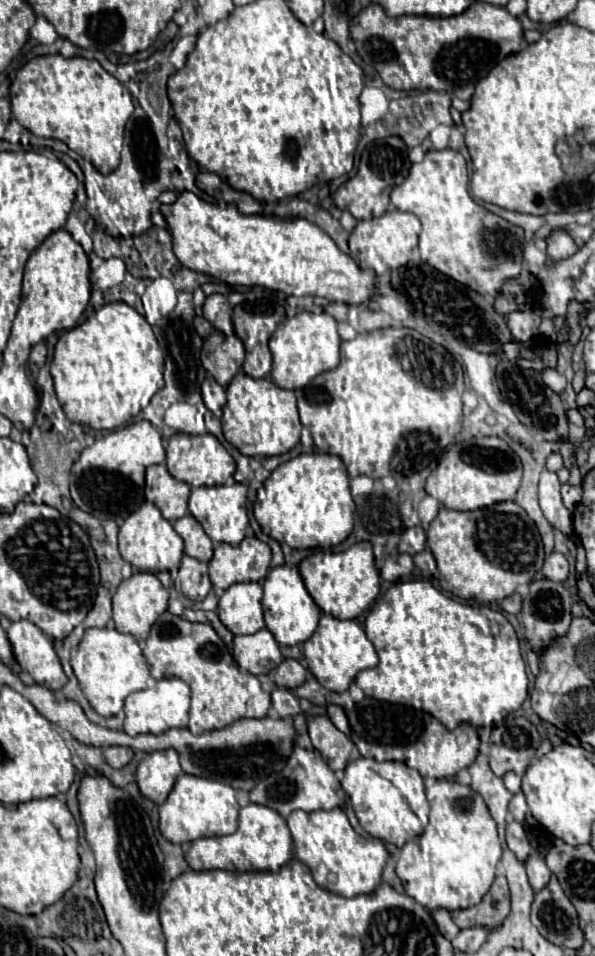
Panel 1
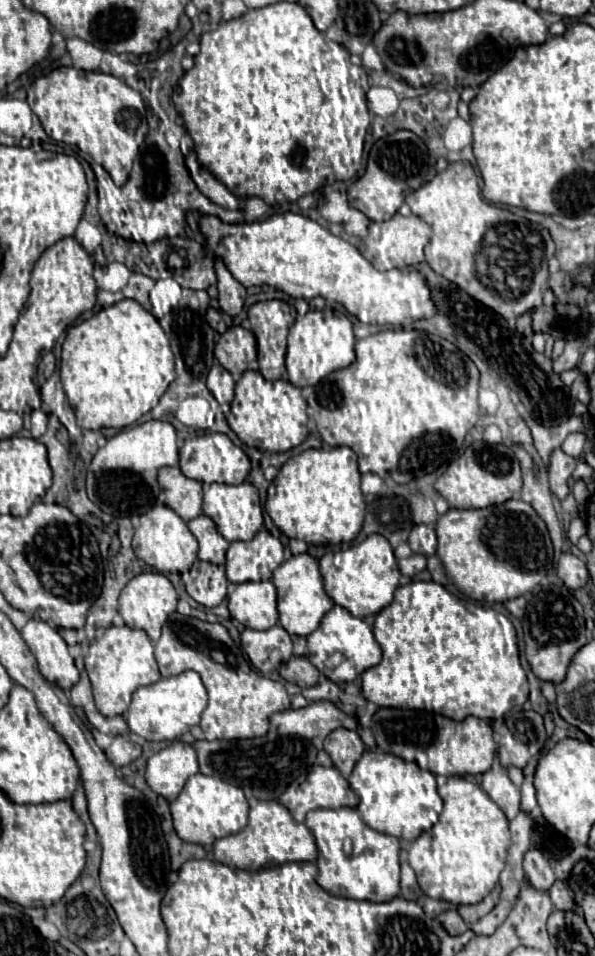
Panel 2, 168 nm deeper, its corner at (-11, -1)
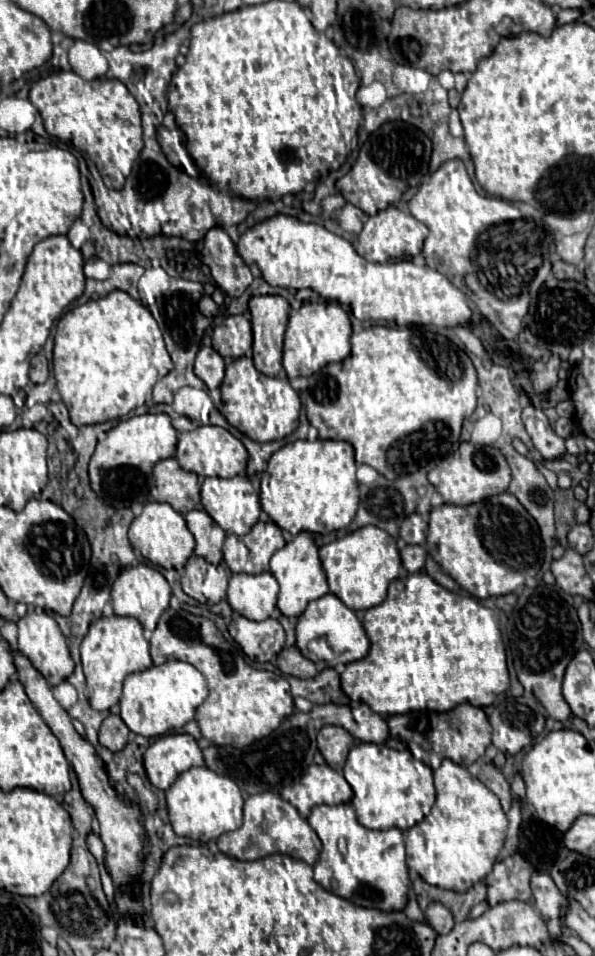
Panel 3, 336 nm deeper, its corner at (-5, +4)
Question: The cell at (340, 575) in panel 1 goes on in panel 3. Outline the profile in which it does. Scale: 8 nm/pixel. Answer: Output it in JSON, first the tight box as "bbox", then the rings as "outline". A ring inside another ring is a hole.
{"bbox":[321,526,401,610],"outline":[[[363,526],[335,542],[321,546],[321,562],[327,574],[329,590],[351,610],[367,610],[381,604],[387,596],[387,586],[399,576],[401,556],[397,542],[377,526]]]}

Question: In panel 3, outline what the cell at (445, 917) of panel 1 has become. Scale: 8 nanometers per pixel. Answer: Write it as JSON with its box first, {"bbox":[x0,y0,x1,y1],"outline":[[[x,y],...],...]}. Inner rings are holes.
{"bbox":[425,902,455,934],"outline":[[[431,902],[425,910],[425,922],[433,926],[437,934],[449,934],[449,930],[455,926],[455,920],[451,912],[441,902]]]}

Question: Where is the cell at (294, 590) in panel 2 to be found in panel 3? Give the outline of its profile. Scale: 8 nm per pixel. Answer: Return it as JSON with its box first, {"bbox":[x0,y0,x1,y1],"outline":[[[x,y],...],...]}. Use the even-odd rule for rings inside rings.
{"bbox":[271,532,329,618],"outline":[[[311,532],[297,534],[289,544],[285,544],[281,550],[277,550],[277,554],[273,554],[271,574],[277,578],[277,582],[281,586],[277,608],[281,610],[281,614],[285,614],[289,618],[297,618],[311,600],[317,600],[329,592],[327,578],[325,578],[325,572],[323,572],[323,566],[319,560],[319,548],[317,548]]]}

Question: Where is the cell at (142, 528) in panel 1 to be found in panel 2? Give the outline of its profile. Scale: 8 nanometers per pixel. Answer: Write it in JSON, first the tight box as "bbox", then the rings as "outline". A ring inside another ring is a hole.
{"bbox":[133,505,197,573],"outline":[[[155,505],[141,517],[141,525],[133,537],[135,555],[159,573],[185,573],[197,559],[197,539],[187,529],[187,523],[167,505]]]}

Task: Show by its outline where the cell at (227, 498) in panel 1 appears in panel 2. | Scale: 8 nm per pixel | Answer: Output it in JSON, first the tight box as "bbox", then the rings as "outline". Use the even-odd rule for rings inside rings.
{"bbox":[203,481,263,541],"outline":[[[247,481],[239,485],[219,485],[219,483],[207,485],[203,495],[203,513],[215,521],[219,533],[227,541],[251,541],[263,525],[263,509],[257,487],[253,487]]]}

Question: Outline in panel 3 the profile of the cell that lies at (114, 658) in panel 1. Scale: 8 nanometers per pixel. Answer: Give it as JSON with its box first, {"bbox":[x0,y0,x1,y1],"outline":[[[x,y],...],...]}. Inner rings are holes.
{"bbox":[81,616,151,710],"outline":[[[129,616],[97,618],[91,622],[87,636],[81,642],[81,664],[87,680],[89,702],[95,710],[109,710],[121,698],[121,684],[131,672],[151,666],[149,642],[143,636],[143,626]]]}

